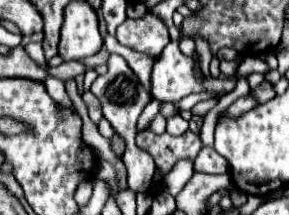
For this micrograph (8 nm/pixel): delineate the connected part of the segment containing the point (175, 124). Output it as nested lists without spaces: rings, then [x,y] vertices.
[[[179,113],[167,117],[167,133],[171,133],[171,135],[181,135],[181,133],[185,133],[187,127],[189,127],[189,123],[187,123]]]

